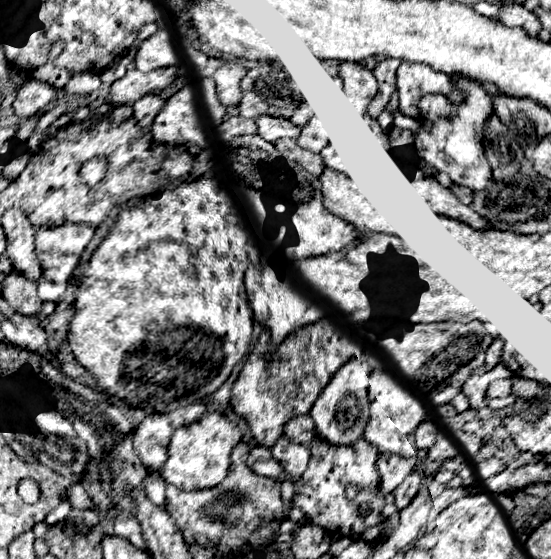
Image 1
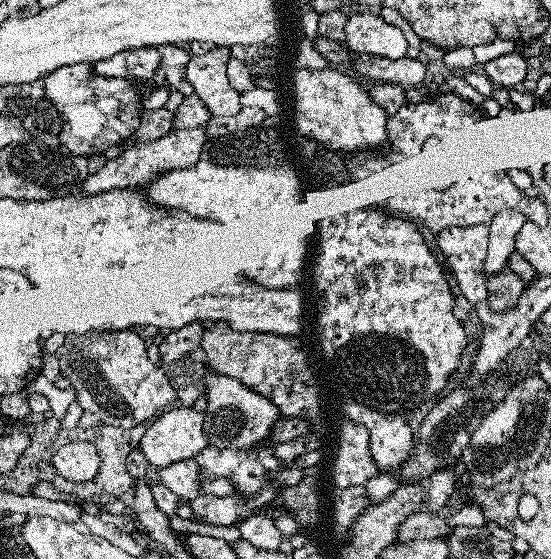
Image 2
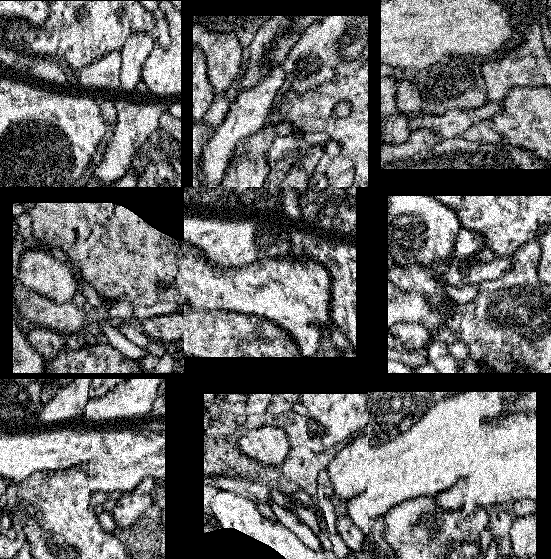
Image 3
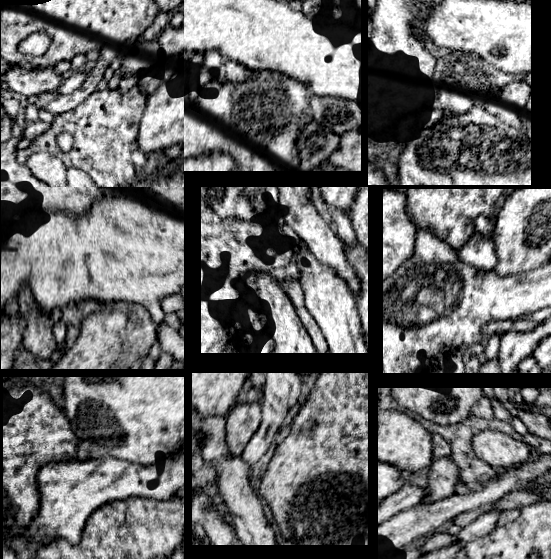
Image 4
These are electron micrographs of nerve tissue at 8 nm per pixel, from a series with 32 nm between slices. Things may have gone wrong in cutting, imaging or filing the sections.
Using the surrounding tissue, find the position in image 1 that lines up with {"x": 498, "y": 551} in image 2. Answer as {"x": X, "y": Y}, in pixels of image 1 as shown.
{"x": 58, "y": 535}

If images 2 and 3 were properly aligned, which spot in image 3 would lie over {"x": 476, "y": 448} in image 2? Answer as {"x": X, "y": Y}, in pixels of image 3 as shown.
{"x": 297, "y": 60}

